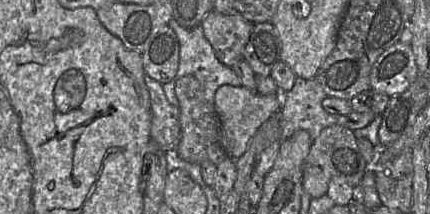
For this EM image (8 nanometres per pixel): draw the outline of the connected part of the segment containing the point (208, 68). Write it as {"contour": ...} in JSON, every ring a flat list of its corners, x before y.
{"contour":[[173,17,170,19,170,27,173,29,179,40,179,67,176,76,168,83,163,84,163,90,167,100,174,106,179,105,176,93,176,82,185,75,194,76,201,84,205,98,208,102,214,103,214,96,217,89,222,85,242,86,240,78,235,71,221,63,203,33,201,25,194,28,182,27]]}

